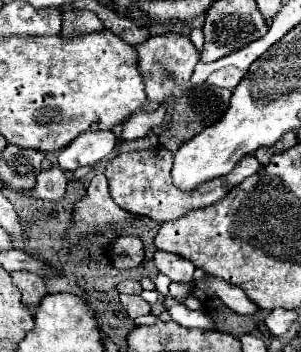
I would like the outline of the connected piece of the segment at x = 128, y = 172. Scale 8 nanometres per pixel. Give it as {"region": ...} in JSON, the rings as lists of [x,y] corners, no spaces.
{"region":[[[153,148],[153,150],[115,156],[105,168],[105,176],[109,180],[109,192],[111,192],[113,202],[119,208],[127,210],[129,214],[147,216],[153,222],[175,220],[193,208],[205,208],[209,204],[215,204],[231,188],[235,188],[239,182],[243,182],[247,176],[253,176],[261,168],[257,158],[253,154],[247,154],[241,158],[241,162],[237,162],[237,166],[225,178],[213,178],[211,182],[199,186],[199,194],[193,194],[193,192],[185,192],[173,186],[171,182],[173,158],[174,154],[165,148]]]}

